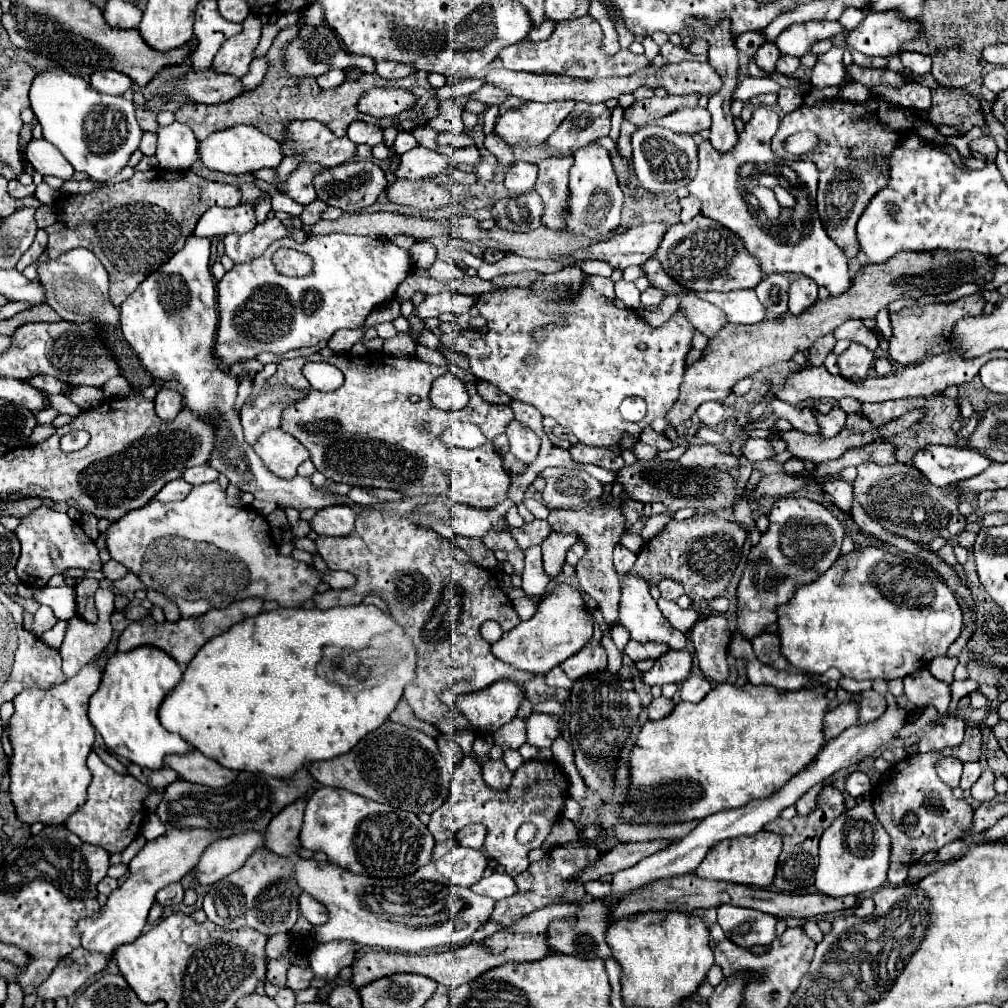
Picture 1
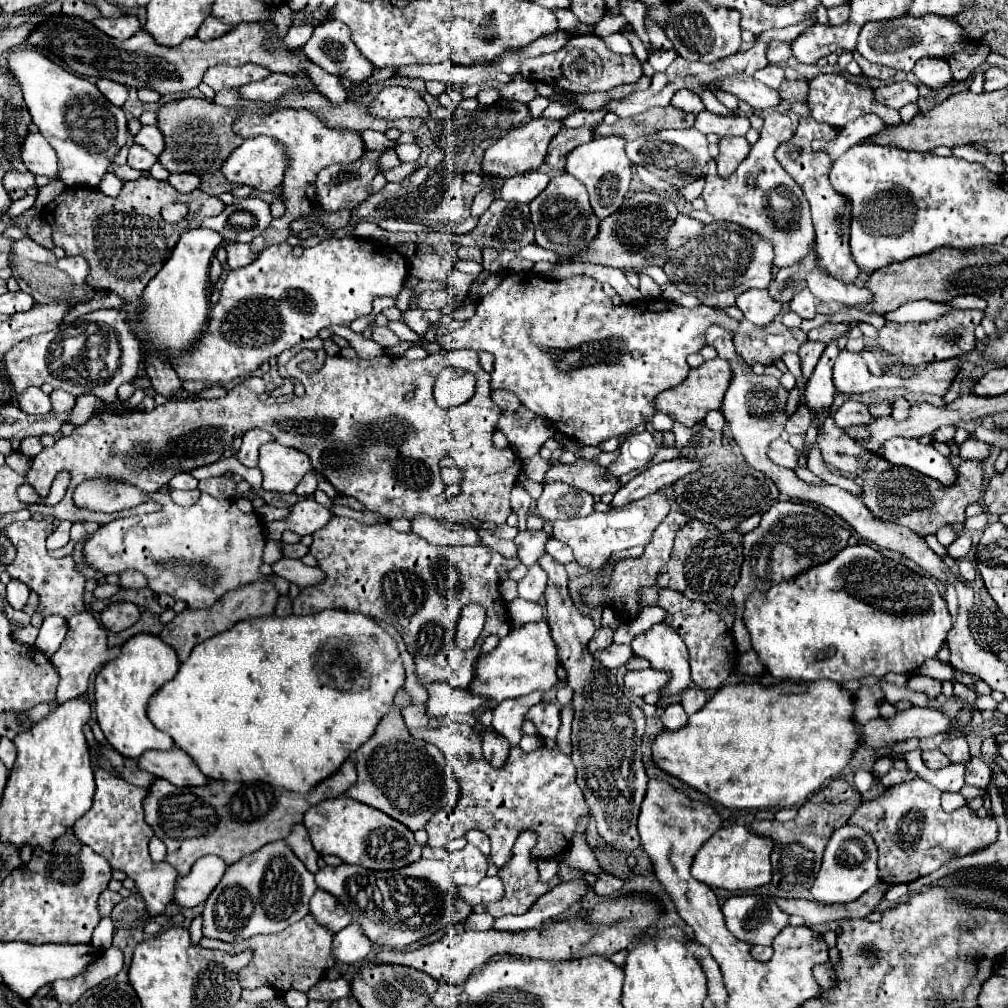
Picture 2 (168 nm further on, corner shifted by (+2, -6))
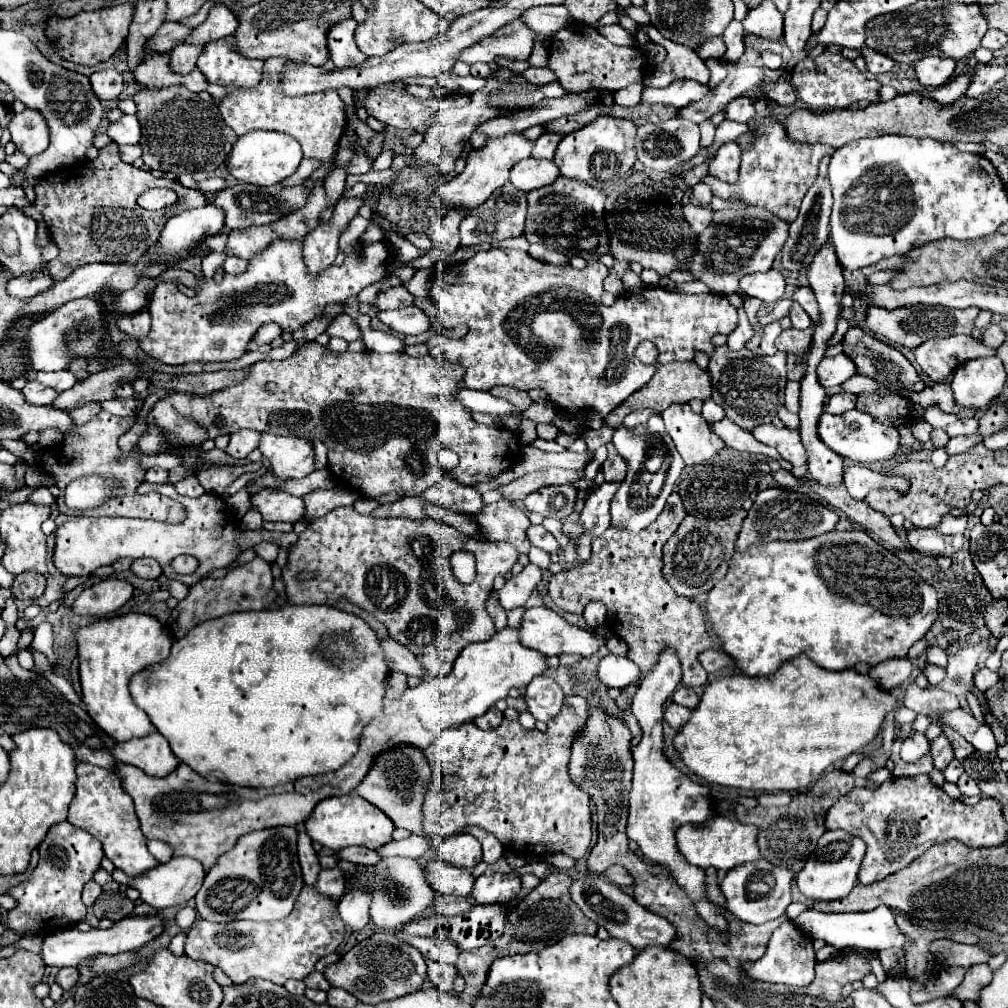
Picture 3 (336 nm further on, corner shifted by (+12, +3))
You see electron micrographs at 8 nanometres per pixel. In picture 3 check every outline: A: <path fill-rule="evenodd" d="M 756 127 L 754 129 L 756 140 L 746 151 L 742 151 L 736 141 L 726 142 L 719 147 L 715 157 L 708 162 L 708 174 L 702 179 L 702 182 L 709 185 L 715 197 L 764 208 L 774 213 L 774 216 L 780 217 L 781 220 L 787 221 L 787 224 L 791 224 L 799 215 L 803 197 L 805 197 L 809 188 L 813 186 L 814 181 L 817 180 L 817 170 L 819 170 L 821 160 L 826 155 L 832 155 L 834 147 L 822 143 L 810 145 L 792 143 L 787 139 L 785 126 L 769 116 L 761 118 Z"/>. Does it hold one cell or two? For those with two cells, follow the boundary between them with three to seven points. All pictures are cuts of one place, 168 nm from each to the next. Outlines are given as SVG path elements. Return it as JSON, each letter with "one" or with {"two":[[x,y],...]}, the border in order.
{"A":{"two":[[742,151],[735,181],[731,183],[725,182],[708,174]]}}

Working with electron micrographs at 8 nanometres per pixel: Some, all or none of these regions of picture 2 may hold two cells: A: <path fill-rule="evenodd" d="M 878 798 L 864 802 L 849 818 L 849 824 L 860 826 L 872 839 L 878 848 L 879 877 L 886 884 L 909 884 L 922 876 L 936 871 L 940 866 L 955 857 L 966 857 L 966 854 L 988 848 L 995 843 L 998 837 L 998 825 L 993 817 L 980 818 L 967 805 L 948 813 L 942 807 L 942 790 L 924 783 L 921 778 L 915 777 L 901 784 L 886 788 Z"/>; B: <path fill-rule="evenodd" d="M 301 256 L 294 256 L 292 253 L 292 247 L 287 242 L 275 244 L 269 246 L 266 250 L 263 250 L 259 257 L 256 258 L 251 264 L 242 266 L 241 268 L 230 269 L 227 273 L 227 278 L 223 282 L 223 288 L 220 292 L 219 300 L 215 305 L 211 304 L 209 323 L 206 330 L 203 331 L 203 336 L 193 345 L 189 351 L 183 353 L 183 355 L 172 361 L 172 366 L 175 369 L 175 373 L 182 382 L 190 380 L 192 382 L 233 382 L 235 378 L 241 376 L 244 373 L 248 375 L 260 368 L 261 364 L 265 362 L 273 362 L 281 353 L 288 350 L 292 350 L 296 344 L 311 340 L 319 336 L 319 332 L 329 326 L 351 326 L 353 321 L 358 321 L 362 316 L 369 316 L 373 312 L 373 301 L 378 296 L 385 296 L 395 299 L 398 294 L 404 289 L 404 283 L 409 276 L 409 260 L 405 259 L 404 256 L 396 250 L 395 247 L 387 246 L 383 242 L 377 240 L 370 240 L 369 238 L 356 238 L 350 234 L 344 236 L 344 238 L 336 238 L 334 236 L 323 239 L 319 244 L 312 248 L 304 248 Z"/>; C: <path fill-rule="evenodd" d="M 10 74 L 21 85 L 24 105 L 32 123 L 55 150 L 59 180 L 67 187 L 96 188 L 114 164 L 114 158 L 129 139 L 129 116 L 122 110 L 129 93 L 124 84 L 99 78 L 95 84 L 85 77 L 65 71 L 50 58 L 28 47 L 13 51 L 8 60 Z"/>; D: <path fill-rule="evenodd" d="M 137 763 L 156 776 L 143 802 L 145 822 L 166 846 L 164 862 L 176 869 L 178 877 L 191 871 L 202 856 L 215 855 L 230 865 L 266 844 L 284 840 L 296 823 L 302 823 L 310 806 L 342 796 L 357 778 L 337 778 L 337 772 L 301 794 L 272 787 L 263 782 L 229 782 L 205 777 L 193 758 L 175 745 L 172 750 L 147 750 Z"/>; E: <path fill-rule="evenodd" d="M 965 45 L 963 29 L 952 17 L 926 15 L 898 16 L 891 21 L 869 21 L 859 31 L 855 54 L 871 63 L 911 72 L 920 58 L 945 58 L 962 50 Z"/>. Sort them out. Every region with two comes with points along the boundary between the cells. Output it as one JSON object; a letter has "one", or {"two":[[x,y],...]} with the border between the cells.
{"A":"one","B":"one","C":{"two":[[96,84],[96,87],[111,102],[120,107]]},"D":{"two":[[156,778],[164,778],[180,786],[199,786],[203,785],[208,779]]},"E":"one"}

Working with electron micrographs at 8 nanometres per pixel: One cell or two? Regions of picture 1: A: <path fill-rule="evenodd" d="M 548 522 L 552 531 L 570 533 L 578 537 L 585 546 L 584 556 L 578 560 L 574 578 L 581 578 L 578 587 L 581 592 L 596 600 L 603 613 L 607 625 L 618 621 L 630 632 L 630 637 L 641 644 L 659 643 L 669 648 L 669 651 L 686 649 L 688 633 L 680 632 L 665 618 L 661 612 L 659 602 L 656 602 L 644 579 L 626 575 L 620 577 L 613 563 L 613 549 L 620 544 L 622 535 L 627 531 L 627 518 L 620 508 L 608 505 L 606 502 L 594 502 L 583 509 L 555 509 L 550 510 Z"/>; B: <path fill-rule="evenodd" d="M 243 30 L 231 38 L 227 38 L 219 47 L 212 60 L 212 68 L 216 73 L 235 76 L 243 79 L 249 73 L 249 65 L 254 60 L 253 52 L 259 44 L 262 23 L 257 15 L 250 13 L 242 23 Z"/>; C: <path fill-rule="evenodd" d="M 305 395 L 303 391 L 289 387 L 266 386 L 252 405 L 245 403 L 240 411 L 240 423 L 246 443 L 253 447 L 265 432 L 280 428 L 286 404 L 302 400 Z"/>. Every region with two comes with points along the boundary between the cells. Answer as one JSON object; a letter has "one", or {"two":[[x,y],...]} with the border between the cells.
{"A":{"two":[[620,577],[620,599],[618,620]]},"B":"one","C":"one"}

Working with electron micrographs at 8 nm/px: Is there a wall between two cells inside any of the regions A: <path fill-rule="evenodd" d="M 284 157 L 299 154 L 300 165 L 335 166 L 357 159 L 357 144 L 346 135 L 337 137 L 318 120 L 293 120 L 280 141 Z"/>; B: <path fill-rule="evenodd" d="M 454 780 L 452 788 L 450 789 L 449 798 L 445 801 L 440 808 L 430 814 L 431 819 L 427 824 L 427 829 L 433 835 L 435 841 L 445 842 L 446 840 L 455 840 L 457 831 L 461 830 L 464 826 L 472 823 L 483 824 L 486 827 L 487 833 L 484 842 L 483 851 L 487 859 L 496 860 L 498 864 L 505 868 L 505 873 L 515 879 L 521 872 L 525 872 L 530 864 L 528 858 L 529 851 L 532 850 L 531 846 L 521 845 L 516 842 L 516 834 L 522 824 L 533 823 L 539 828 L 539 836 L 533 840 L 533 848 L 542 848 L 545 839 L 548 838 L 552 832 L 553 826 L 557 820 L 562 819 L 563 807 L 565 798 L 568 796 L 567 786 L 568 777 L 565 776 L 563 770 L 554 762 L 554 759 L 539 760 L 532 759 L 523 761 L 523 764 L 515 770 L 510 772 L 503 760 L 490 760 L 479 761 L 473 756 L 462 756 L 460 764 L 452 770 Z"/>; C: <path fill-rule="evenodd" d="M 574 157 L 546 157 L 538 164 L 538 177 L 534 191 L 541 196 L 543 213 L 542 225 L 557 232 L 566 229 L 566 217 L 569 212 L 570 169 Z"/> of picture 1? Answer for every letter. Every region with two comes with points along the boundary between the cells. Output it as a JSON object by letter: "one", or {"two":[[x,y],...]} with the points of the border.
{"A":"one","B":{"two":[[481,762],[483,779],[492,787],[505,787],[511,781],[512,773]]},"C":"one"}

